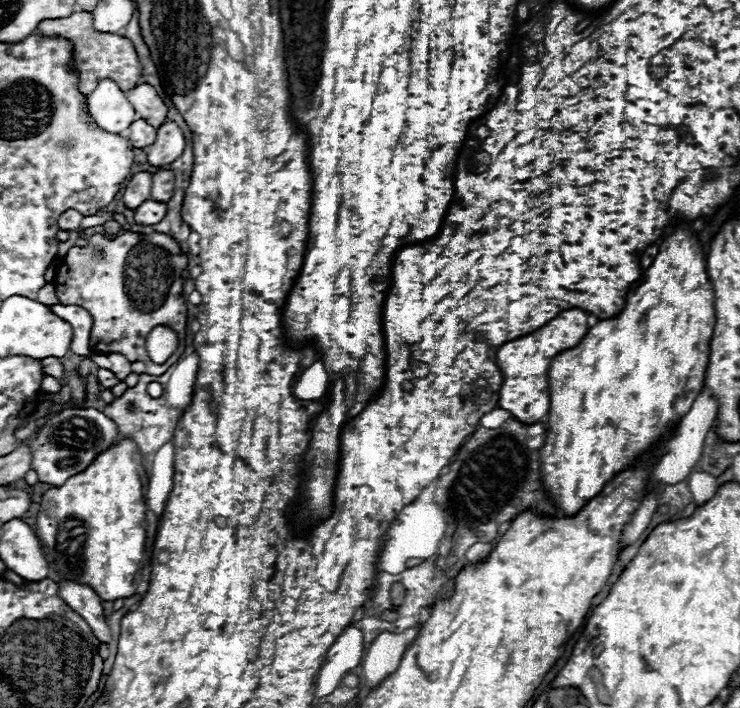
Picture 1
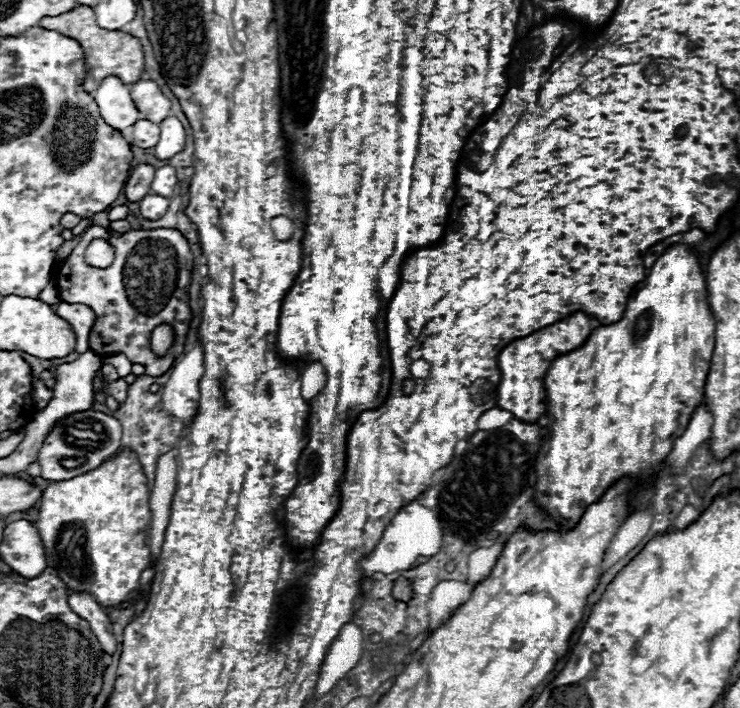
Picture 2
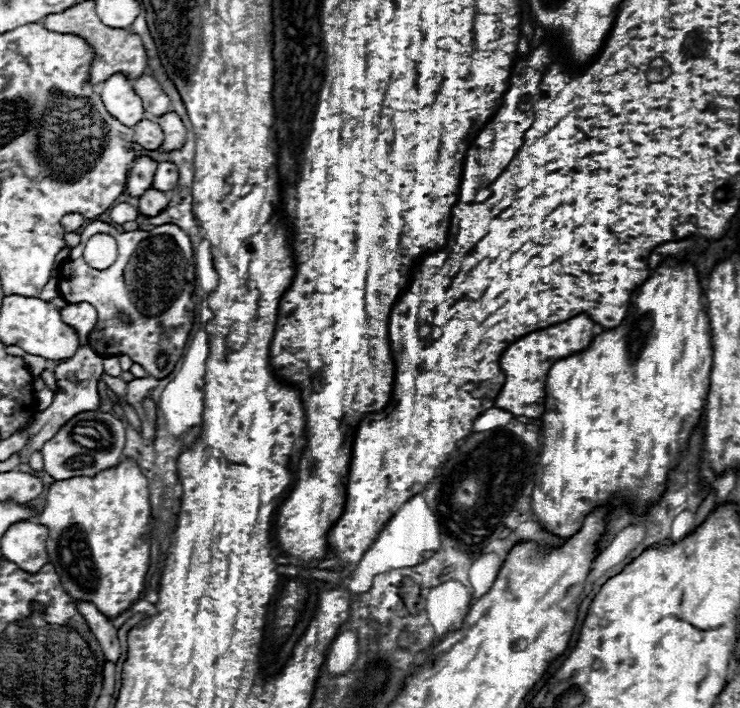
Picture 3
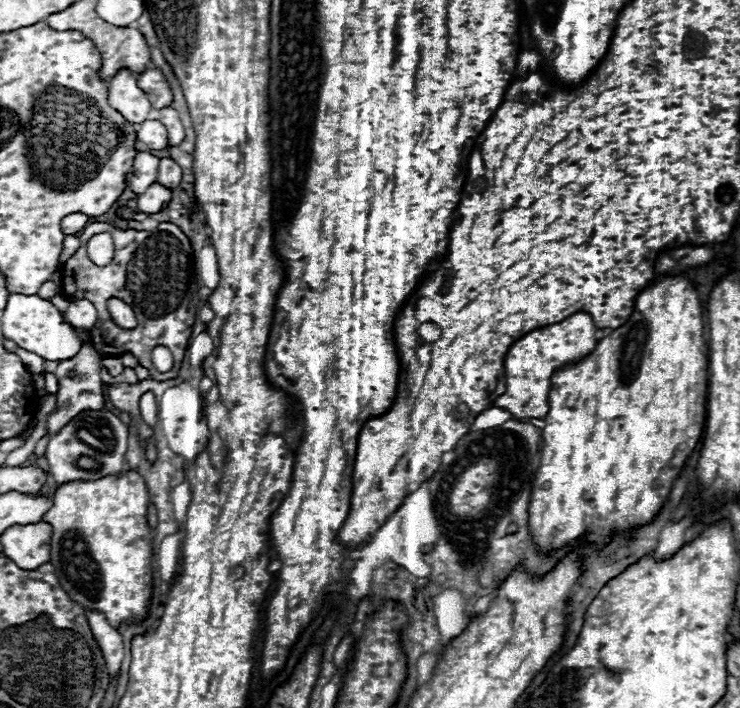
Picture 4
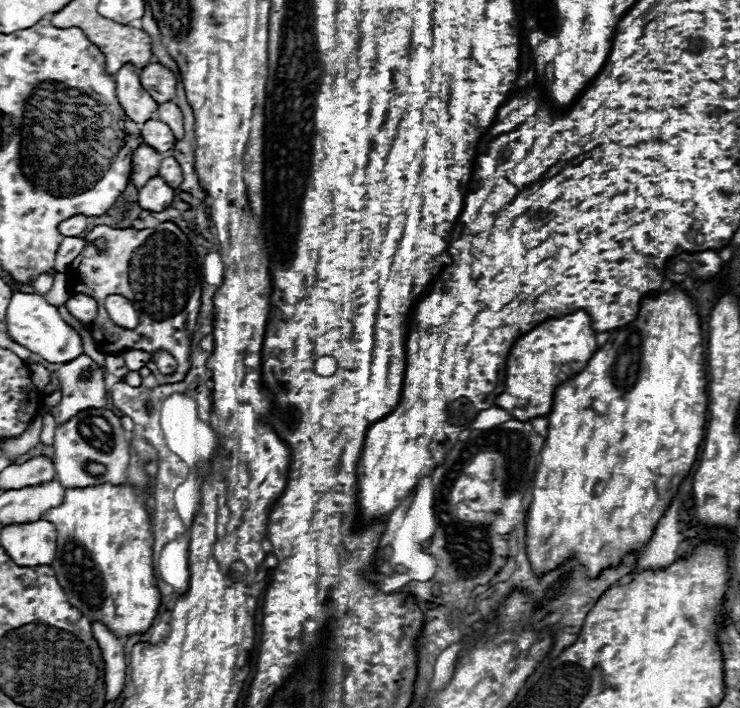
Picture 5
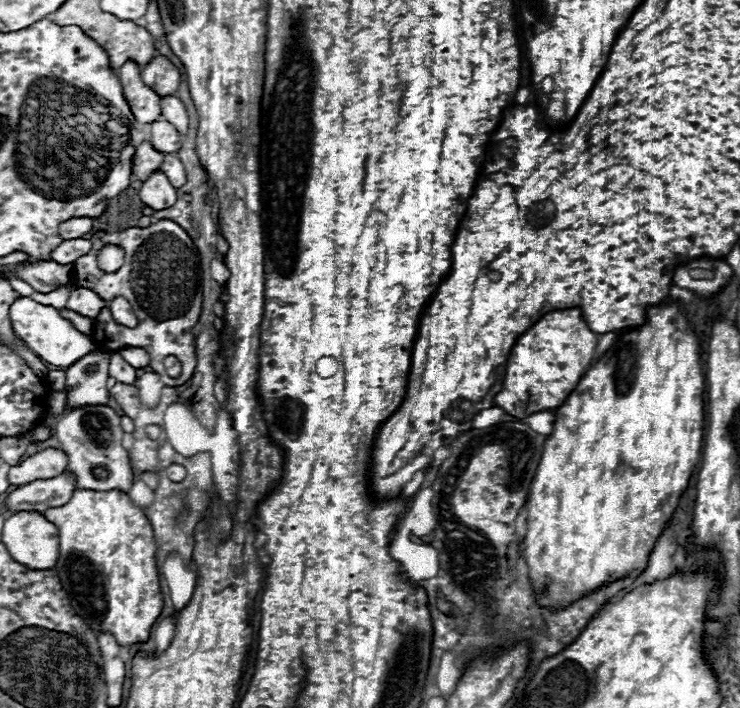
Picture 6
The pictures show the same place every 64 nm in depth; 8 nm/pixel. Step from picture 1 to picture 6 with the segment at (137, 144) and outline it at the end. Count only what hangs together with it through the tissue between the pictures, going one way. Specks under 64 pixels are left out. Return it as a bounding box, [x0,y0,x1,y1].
[150,120,182,154]

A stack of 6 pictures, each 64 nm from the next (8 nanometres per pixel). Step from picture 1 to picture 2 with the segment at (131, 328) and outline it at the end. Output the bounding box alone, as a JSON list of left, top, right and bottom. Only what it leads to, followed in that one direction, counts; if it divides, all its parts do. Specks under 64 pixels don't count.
[56,224,194,376]

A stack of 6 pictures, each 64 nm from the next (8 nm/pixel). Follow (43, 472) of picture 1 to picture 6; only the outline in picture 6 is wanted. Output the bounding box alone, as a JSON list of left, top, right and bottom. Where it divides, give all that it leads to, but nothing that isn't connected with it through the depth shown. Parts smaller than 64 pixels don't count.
[56,406,134,492]

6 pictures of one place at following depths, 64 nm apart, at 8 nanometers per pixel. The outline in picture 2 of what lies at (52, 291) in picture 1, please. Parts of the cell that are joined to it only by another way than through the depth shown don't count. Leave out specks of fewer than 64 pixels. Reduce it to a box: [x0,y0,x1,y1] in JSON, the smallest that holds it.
[38,280,60,304]

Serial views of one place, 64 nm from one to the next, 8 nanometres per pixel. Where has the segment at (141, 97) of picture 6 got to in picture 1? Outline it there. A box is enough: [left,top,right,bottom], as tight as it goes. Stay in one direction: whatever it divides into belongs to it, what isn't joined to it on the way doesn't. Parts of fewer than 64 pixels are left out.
[88,78,136,134]

